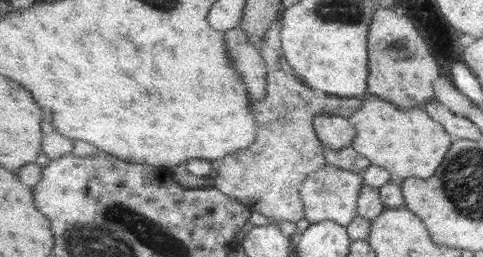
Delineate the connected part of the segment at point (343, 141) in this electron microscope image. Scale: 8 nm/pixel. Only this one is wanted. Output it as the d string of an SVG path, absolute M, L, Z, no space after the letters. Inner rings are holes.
M321 113L315 116L315 130L320 134L324 147L344 149L351 146L358 131L348 118Z

